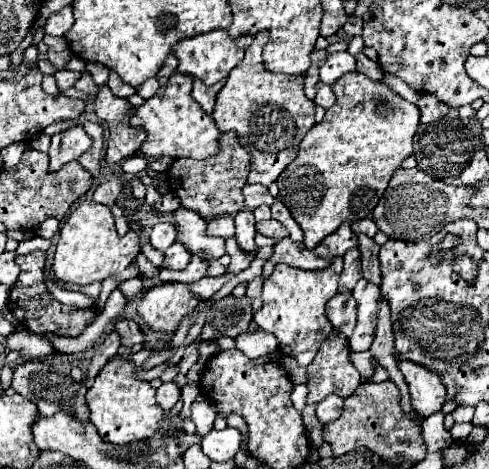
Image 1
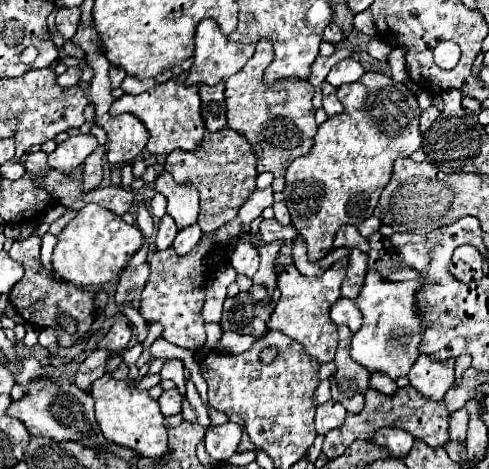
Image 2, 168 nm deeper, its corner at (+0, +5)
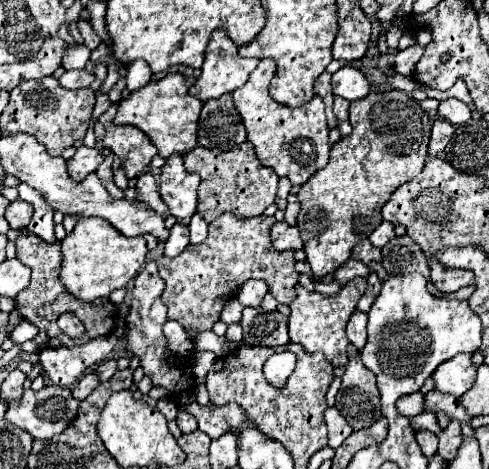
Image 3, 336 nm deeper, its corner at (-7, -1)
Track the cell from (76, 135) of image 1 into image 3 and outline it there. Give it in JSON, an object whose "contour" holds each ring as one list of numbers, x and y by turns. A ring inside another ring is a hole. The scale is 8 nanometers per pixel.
{"contour":[[82,146,76,150,76,154,70,160,66,160,68,174,72,176,72,180,82,180,88,172,94,172,102,160,104,156,96,148]]}

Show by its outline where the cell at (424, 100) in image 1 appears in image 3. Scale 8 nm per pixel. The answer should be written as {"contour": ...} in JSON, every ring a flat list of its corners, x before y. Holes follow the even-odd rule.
{"contour":[[438,118,434,124,432,124,432,136,428,145,428,154,434,156,446,148,446,144,450,142,450,136,452,136,454,128,448,120,444,118]]}

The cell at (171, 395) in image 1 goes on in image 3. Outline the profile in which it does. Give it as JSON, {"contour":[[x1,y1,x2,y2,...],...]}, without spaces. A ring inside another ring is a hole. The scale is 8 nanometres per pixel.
{"contour":[[178,410,176,424,178,424,178,428,180,428,184,434,186,434,186,432,192,432,192,430,196,430,196,428,198,428,196,418,194,418,194,416,190,416,186,410]]}

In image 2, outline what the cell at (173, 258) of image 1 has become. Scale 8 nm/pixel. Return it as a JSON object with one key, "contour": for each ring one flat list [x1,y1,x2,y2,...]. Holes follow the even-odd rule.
{"contour":[[193,224,193,226,189,226,189,228,185,228,185,230,179,230,179,234,177,234,177,238,175,238,175,242,173,242,173,248,177,250,177,254,187,254,193,246,197,246,197,242,201,240,201,228,199,228,199,224]]}

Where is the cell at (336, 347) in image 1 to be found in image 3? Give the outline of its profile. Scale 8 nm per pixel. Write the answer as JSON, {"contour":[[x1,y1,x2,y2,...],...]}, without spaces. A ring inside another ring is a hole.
{"contour":[[348,344,348,358,350,362,346,364,346,372,342,376,342,388,336,396,336,408,354,430,362,430,380,418,380,394,376,388,376,378,372,376,372,372,368,372,368,368,364,368,354,344]]}

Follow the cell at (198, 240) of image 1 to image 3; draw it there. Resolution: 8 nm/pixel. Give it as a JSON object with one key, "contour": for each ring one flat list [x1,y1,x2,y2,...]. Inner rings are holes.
{"contour":[[170,156,162,166,160,174,160,194,170,214,176,216,178,224,188,226,190,216,198,206,198,184,200,176,188,174,182,164,182,156]]}

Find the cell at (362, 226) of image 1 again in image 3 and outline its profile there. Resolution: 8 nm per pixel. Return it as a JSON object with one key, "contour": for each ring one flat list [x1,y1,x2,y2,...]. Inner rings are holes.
{"contour":[[382,222,372,234,370,234,370,242,372,246,382,248,390,238,394,238,394,226,390,222]]}

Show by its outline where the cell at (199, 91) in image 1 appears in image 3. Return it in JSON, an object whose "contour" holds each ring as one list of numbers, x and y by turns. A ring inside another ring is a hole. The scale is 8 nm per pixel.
{"contour":[[224,94,204,102,198,122,198,144,204,148,228,150,246,140,246,130,234,108,232,96]]}

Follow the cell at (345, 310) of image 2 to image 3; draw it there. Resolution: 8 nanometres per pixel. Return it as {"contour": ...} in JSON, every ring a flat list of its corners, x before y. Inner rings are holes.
{"contour":[[354,312,346,324,346,334,348,334,348,340,358,348,362,350,364,344,366,344,366,324,368,324,368,316,364,312]]}

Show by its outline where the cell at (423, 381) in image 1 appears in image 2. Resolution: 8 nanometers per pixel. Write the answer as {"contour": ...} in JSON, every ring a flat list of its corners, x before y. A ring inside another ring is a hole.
{"contour":[[421,354,409,372,409,380,423,396,441,400,455,382,455,360,433,360]]}

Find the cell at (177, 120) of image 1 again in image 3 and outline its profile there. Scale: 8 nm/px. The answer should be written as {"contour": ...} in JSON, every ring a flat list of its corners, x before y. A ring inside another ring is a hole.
{"contour":[[168,74,162,80,146,84,144,88,132,92,118,104,118,114,114,122,122,124,122,120,126,120,128,124,140,128,154,142,162,158,192,152,198,146,198,118,204,102,190,96,188,92,182,94,178,88,186,88,184,78,178,74]]}

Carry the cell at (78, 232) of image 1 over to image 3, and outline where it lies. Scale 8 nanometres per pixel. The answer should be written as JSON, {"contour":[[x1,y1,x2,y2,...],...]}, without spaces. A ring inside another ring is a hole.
{"contour":[[84,218,78,220,72,234,68,234,62,242,62,272,60,280,68,288,68,292,84,302,92,302,94,298,106,298,112,290,124,288,146,262,146,242,142,236,126,238,116,232,112,224,104,218]]}

